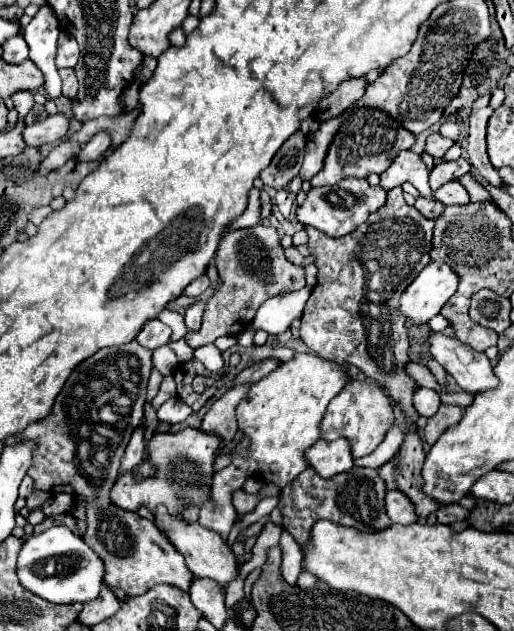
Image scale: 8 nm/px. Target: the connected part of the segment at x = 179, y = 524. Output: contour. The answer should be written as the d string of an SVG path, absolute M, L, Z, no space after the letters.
M157 509L155 519L157 519L157 527L161 531L165 531L169 535L169 541L173 545L177 545L177 549L185 555L185 563L195 577L209 577L209 579L217 581L221 587L227 587L231 581L235 581L239 577L239 563L235 559L235 553L217 533L201 527L197 521L189 523L183 517L169 517L169 513L165 513L165 509Z

